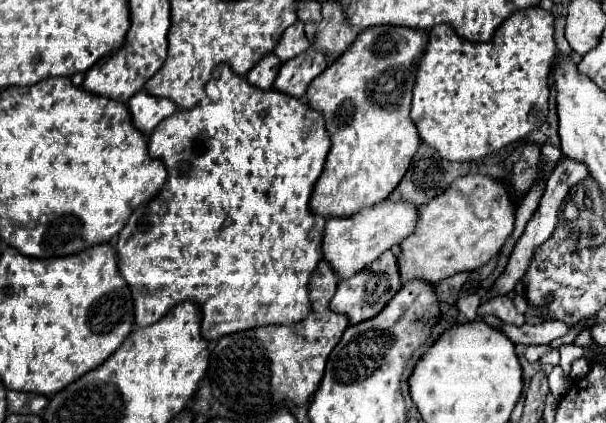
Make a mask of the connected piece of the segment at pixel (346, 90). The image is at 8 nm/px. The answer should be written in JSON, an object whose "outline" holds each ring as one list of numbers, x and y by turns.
{"outline":[[393,25,371,27,359,33,351,47,337,61,333,61,325,69,325,73,311,81,305,93,305,103,323,115,331,139,331,149,327,153,323,173,313,187,313,197,309,199,311,213,317,213,321,217,349,217,363,207,381,203,399,185,421,143,409,111,417,75,417,61,425,45,427,31]]}

